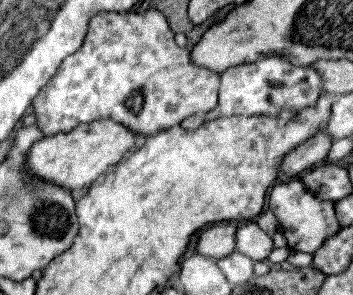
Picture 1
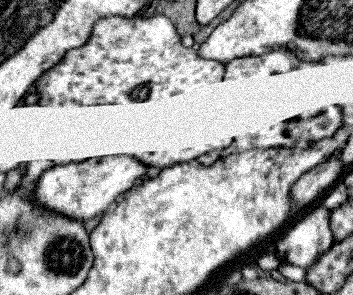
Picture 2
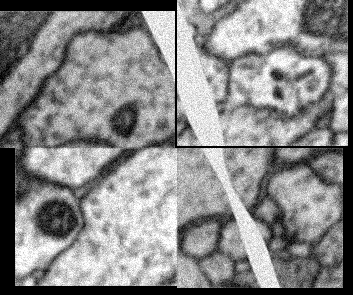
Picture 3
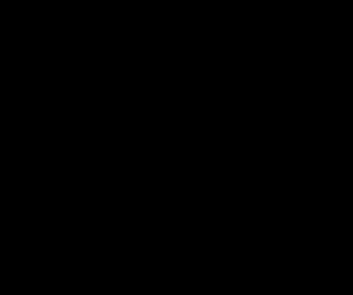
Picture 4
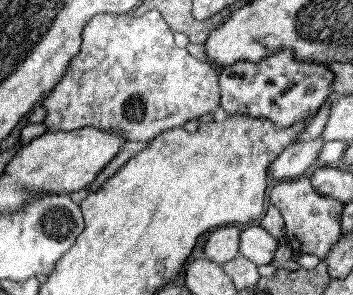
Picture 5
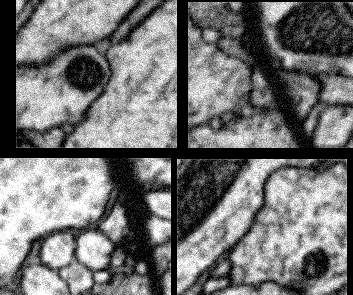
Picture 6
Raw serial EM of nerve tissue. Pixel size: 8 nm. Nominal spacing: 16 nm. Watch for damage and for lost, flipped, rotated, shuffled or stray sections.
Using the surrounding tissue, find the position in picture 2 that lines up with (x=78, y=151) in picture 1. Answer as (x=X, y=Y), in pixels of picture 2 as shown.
(x=89, y=179)

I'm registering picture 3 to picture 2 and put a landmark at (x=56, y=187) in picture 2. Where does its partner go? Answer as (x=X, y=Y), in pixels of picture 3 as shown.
(x=47, y=155)

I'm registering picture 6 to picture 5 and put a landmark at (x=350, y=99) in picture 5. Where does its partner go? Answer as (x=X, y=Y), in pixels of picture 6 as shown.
(x=336, y=108)

